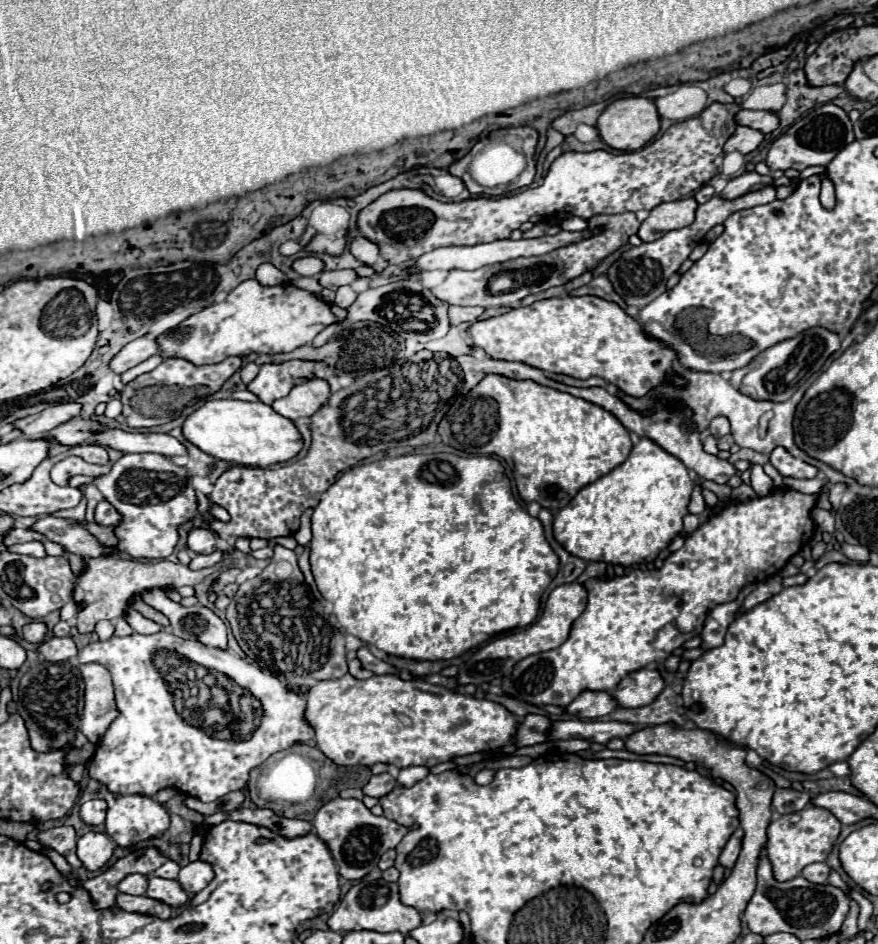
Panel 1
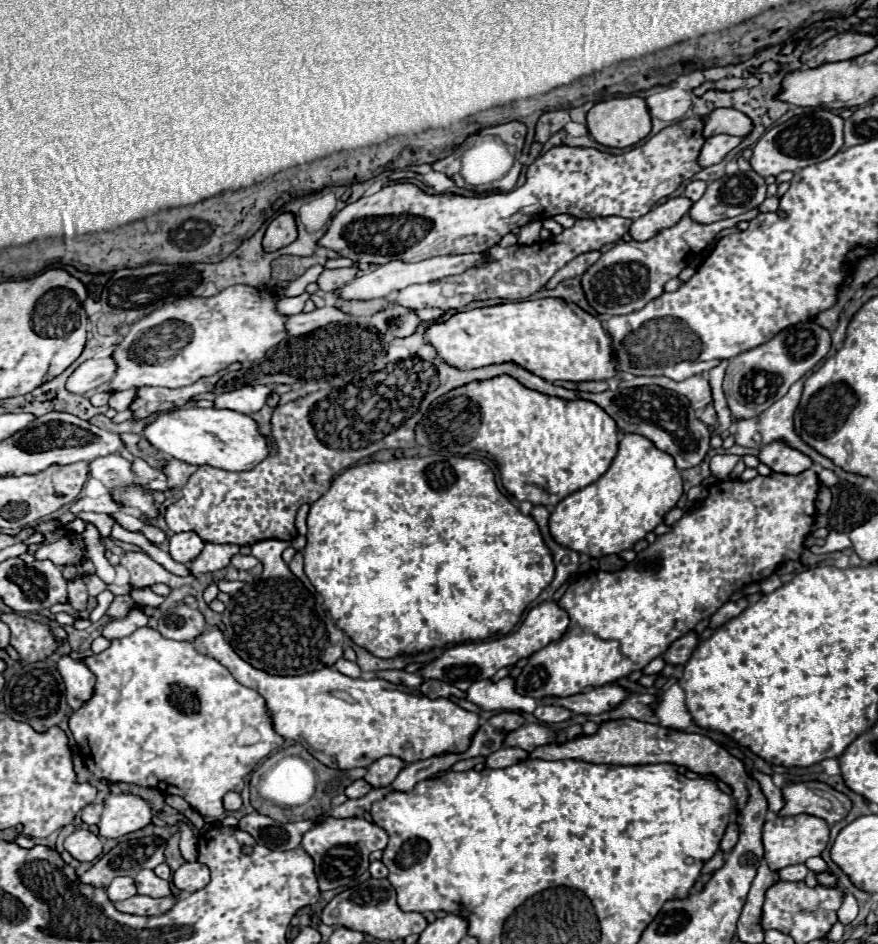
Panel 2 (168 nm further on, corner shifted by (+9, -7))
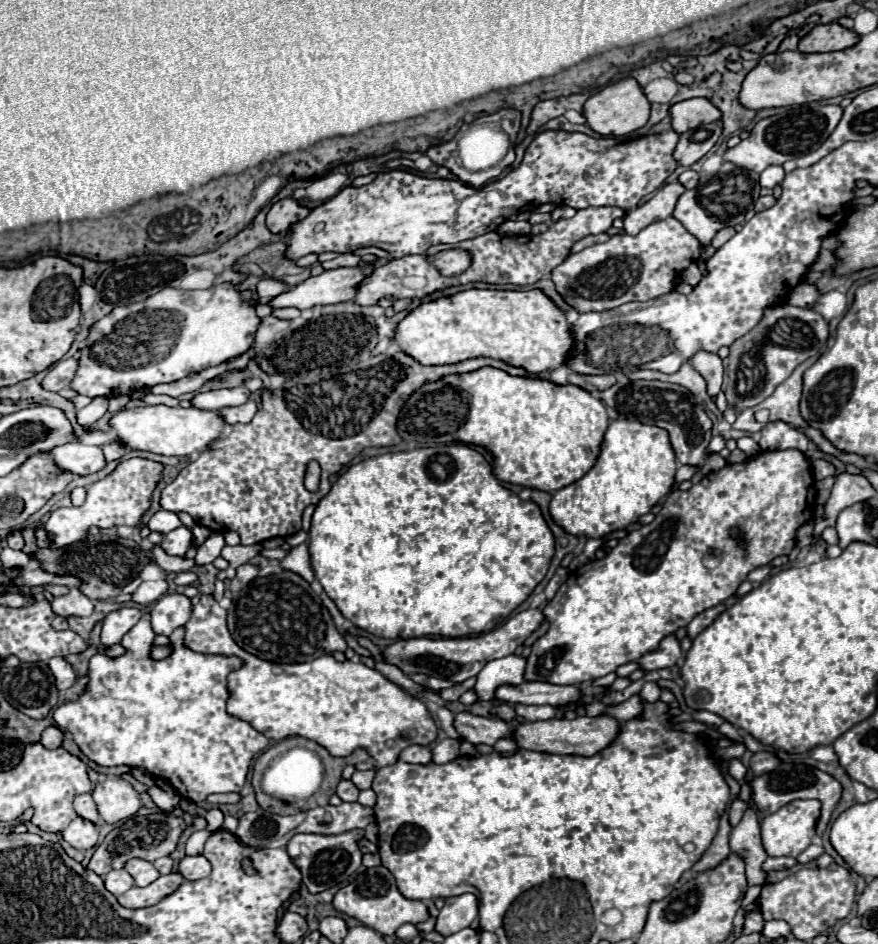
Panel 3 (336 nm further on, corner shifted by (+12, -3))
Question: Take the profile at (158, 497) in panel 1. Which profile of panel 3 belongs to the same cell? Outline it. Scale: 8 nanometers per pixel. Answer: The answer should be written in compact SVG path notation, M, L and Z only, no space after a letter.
M72 442L72 444L58 446L50 452L50 456L54 458L54 462L60 468L70 470L74 474L82 474L82 476L100 472L106 466L106 458L104 458L102 448L86 446L82 442Z

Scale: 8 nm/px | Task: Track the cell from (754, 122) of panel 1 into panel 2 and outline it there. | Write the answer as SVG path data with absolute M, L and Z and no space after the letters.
M715 108L713 112L709 112L703 118L703 136L705 138L709 138L713 134L731 134L731 136L743 138L745 134L749 134L751 128L753 128L751 120L733 108Z

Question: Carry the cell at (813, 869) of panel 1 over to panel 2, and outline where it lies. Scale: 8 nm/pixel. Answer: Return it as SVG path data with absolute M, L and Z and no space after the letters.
M795 864L795 866L785 866L781 870L777 870L779 878L781 880L787 880L787 882L799 882L799 880L805 880L809 868L805 864Z

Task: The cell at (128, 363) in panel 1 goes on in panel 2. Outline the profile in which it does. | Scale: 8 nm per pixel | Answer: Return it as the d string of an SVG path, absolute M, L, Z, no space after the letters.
M109 356L91 358L73 370L65 382L65 388L71 394L83 394L87 390L99 388L101 382L109 382L109 378L113 378L113 360Z

